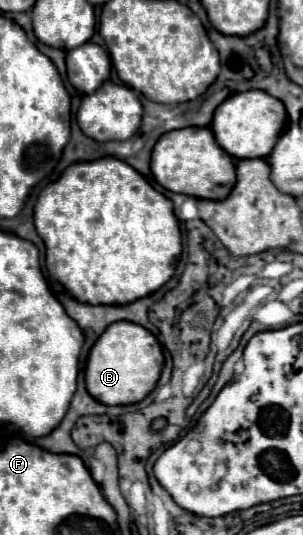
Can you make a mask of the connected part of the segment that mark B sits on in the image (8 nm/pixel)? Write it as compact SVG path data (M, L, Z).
M117 321L91 347L85 383L91 397L105 405L131 405L143 401L155 387L163 369L163 351L157 338L131 321Z

